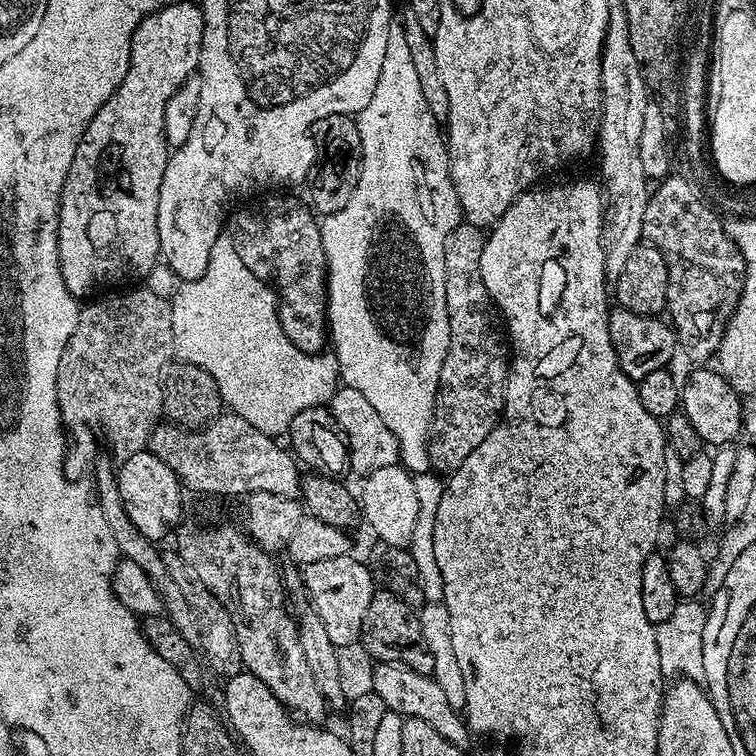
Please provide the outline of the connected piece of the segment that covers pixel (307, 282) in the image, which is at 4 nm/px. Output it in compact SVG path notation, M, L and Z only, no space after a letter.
M272 196L262 202L235 209L226 224L230 248L256 278L273 286L277 293L277 312L283 332L292 344L306 353L321 353L328 342L327 331L327 263L321 230L315 213L292 196Z

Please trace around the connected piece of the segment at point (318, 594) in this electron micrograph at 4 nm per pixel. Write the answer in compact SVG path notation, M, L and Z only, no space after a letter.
M349 554L326 558L322 562L310 562L302 568L309 598L321 616L331 642L337 648L359 641L362 634L362 618L366 618L366 610L370 606L374 591L371 570L363 559L355 560L354 556Z

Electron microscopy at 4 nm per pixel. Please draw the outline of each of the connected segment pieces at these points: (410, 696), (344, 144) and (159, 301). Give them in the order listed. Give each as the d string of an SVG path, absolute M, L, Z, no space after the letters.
M387 662L377 663L373 670L372 691L386 702L389 712L397 712L405 718L422 718L422 722L430 722L442 738L446 738L452 744L463 745L464 739L470 736L466 727L466 720L457 709L446 702L446 693L438 686L438 682L426 674L418 674L410 670L404 664L389 664Z
M330 114L322 118L314 129L316 162L306 181L311 207L320 214L334 214L346 206L350 194L354 194L360 177L362 162L362 138L352 116Z
M132 286L101 296L104 296L101 300L93 299L88 302L93 304L85 303L81 307L78 326L74 326L74 334L70 334L64 348L62 362L58 362L56 401L70 437L64 457L64 472L69 478L80 478L76 476L93 467L97 459L96 432L100 432L101 438L108 443L109 450L113 452L111 455L117 461L147 449L152 431L162 420L164 372L174 360L174 318L168 298L152 294L145 286Z

